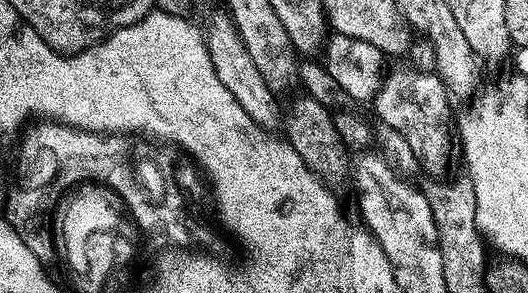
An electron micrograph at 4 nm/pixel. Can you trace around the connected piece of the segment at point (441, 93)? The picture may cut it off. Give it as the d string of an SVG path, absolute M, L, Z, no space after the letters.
M404 63L383 74L375 93L379 122L402 133L419 161L419 168L432 173L428 175L447 174L444 172L448 169L448 152L452 149L448 142L448 101L450 94L435 72L420 73Z

